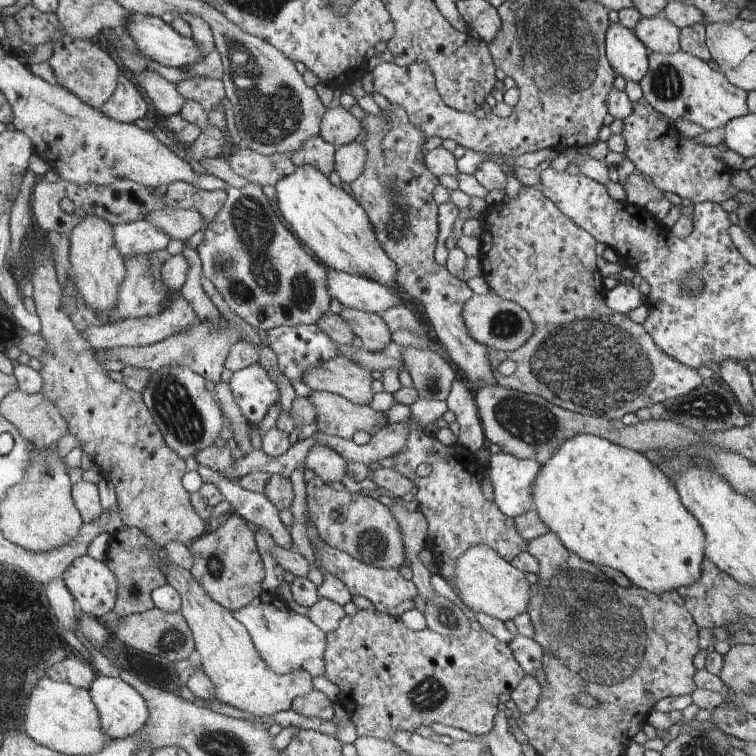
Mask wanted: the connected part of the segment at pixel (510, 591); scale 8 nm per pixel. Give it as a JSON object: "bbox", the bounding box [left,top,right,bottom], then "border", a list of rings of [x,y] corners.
{"bbox":[452,545,532,622],"border":[[[486,545],[471,546],[457,558],[453,583],[455,586],[452,588],[456,590],[460,603],[464,603],[475,614],[483,613],[504,622],[526,612],[528,602],[532,600],[524,571],[520,572],[513,564],[508,564],[497,551]]]}

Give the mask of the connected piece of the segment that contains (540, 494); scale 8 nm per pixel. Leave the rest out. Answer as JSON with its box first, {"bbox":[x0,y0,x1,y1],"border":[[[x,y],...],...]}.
{"bbox":[533,434,705,595],"border":[[[579,434],[566,441],[560,449],[557,450],[554,457],[550,461],[546,461],[540,470],[540,476],[536,478],[536,484],[533,486],[533,508],[538,513],[544,524],[554,534],[558,535],[562,544],[580,558],[594,562],[595,565],[607,566],[611,569],[620,571],[634,586],[641,586],[643,589],[657,595],[666,591],[674,590],[678,587],[690,586],[695,583],[701,575],[701,564],[705,558],[705,534],[700,523],[690,514],[689,510],[682,504],[679,492],[669,478],[658,468],[652,464],[644,454],[635,450],[620,446],[616,443],[608,442],[608,440],[600,438],[598,435]]]}

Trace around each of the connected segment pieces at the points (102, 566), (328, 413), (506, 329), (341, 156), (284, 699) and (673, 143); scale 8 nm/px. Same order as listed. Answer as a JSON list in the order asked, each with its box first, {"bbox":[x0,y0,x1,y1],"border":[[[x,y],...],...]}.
[{"bbox":[63,555,117,619],"border":[[[83,555],[63,572],[77,610],[95,619],[108,617],[117,600],[117,577],[105,561]]]},{"bbox":[309,390,388,439],"border":[[[313,390],[309,400],[315,408],[317,430],[352,439],[357,430],[370,432],[376,424],[388,424],[386,411],[375,411],[369,405],[357,405],[343,396],[328,391]]]},{"bbox":[464,290,535,352],"border":[[[493,290],[485,295],[474,295],[464,308],[464,320],[474,340],[496,351],[512,352],[529,340],[535,328],[529,312],[518,303],[503,299]]]},{"bbox":[334,142,368,182],"border":[[[351,142],[335,150],[334,168],[341,182],[354,182],[365,170],[368,160],[366,147],[360,142]]]},{"bbox":[156,549,315,716],"border":[[[159,549],[156,556],[160,558],[161,570],[166,574],[167,584],[180,593],[180,612],[186,619],[187,625],[193,634],[195,649],[201,656],[202,668],[216,686],[218,700],[256,716],[272,716],[272,714],[276,714],[280,710],[291,709],[291,704],[296,697],[306,696],[315,689],[313,685],[314,676],[309,672],[294,671],[287,675],[279,675],[268,667],[262,660],[260,652],[256,649],[256,644],[252,641],[252,635],[245,625],[231,611],[226,610],[221,603],[217,603],[213,598],[210,598],[210,595],[205,591],[205,587],[193,577],[189,569],[169,563],[163,549]]]},{"bbox":[621,97,740,205],"border":[[[644,97],[632,104],[632,114],[623,120],[621,132],[626,143],[625,154],[638,172],[651,178],[658,190],[678,194],[694,205],[704,201],[721,203],[736,197],[740,190],[733,187],[730,181],[733,170],[718,157],[728,149],[724,142],[707,146],[695,142],[693,138],[677,135],[674,125],[667,126],[662,113],[654,109]]]}]

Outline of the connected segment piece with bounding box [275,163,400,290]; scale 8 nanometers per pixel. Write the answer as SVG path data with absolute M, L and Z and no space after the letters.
M314 165L296 166L294 173L275 185L278 208L290 230L302 239L328 269L374 279L397 290L397 265L384 253L364 208L342 187L330 183L328 176Z

